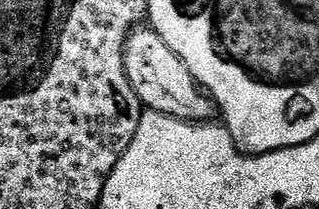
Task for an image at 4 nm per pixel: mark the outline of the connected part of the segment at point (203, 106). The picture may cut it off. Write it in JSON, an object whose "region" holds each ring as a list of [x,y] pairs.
{"region":[[[138,28],[131,33],[130,39],[126,42],[124,68],[128,84],[136,88],[136,96],[147,111],[167,114],[185,122],[203,124],[209,123],[213,114],[215,117],[216,107],[213,98],[209,93],[200,92],[184,60],[180,60],[180,56],[176,56],[176,52],[172,52],[172,48],[164,44],[162,37],[153,28]]]}

